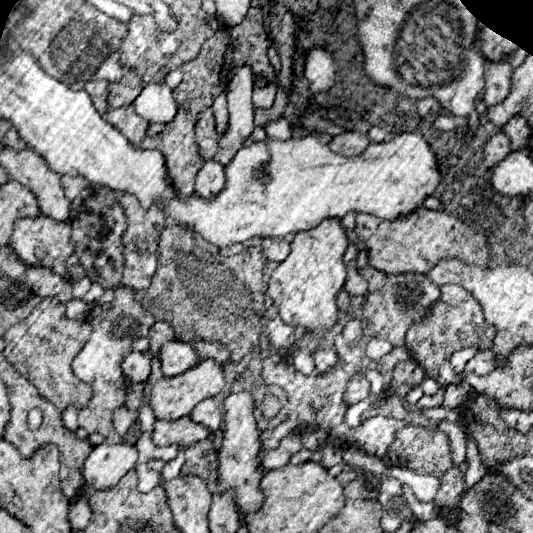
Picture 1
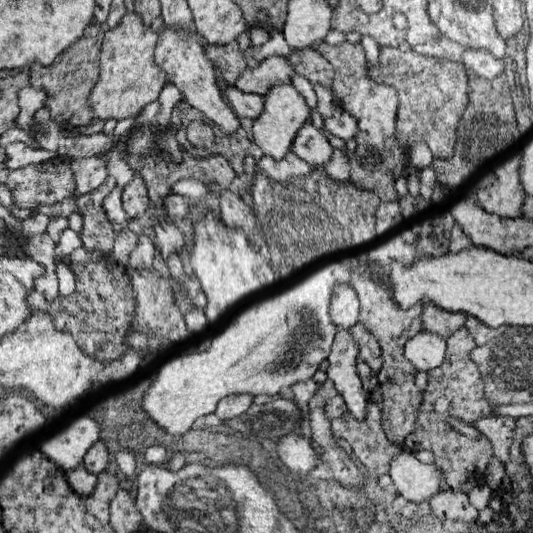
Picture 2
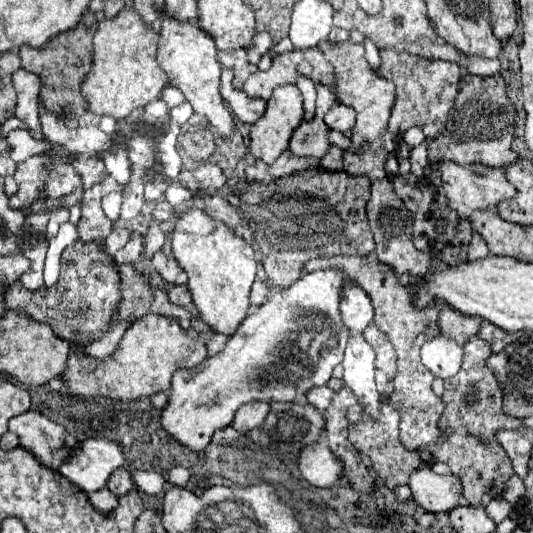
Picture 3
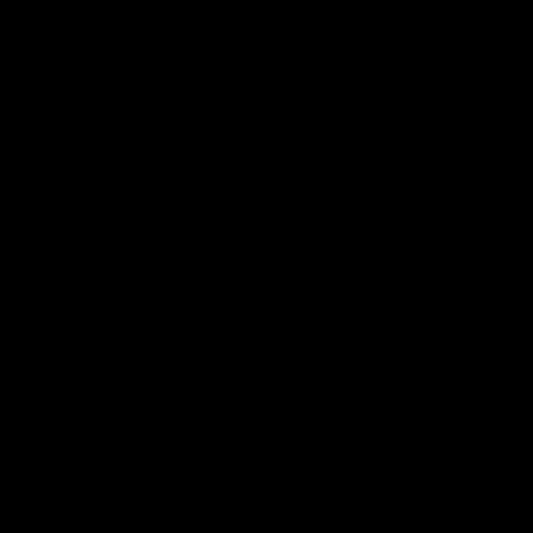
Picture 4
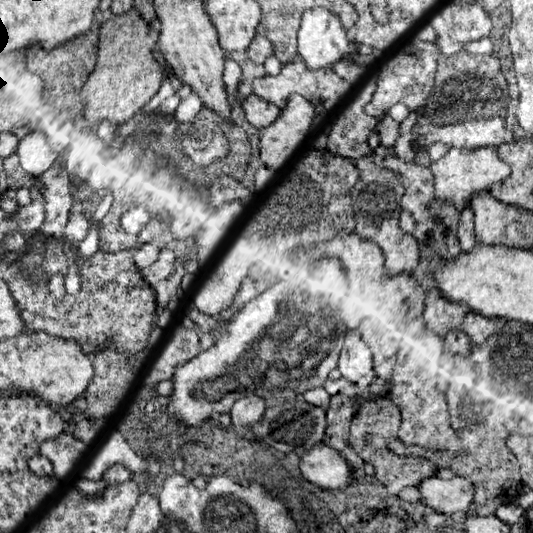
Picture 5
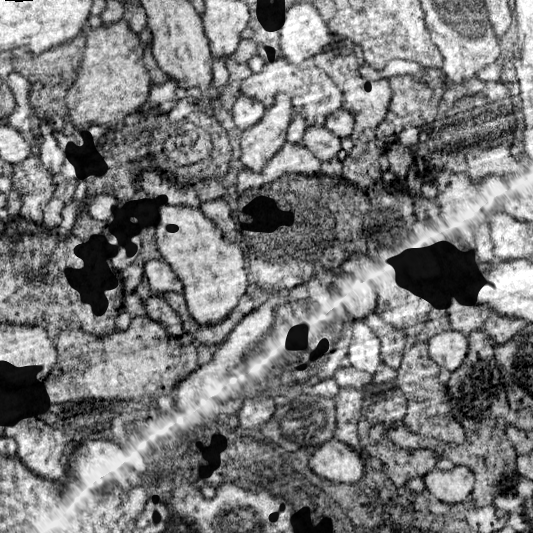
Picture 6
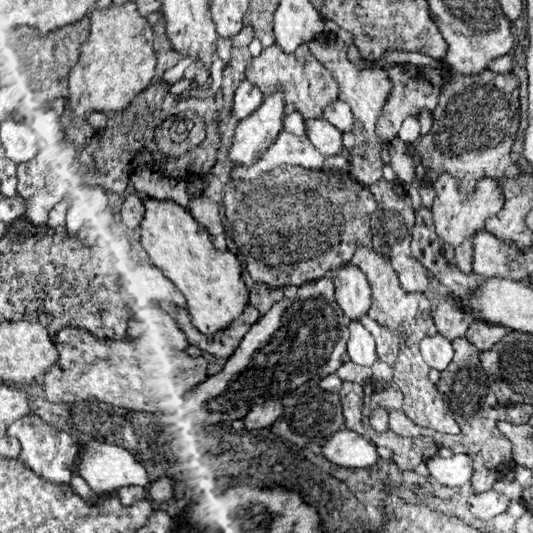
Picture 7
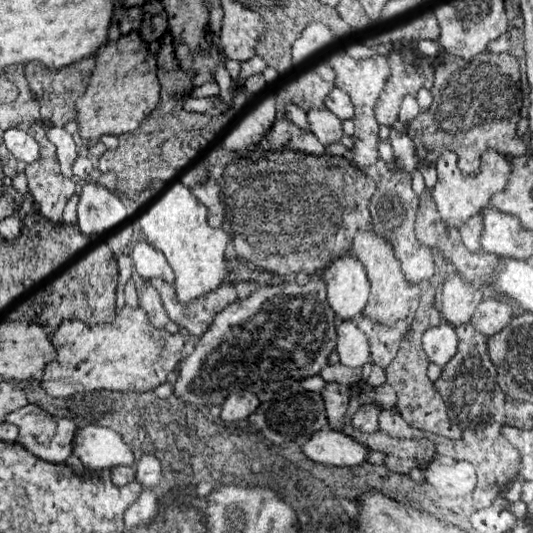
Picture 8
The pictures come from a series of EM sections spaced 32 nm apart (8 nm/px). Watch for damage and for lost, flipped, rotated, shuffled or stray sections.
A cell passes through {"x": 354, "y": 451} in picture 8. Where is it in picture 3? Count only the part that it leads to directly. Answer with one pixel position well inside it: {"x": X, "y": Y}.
{"x": 320, "y": 457}

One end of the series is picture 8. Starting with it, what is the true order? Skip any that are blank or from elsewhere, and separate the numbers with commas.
8, 7, 6, 5, 3, 2, 1

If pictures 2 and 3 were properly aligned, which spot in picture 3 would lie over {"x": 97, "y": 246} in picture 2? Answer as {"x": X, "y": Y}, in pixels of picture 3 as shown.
{"x": 90, "y": 242}

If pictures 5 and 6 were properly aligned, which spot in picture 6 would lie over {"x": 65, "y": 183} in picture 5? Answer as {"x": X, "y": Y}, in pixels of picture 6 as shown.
{"x": 43, "y": 172}

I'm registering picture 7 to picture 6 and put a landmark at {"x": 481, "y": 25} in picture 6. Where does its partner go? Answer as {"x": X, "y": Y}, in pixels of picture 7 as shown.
{"x": 491, "y": 15}

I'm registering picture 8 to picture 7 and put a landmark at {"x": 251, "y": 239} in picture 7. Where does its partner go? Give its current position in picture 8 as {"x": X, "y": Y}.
{"x": 247, "y": 220}

